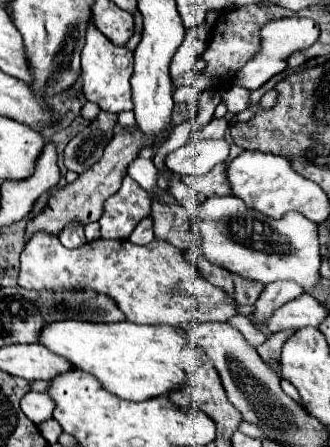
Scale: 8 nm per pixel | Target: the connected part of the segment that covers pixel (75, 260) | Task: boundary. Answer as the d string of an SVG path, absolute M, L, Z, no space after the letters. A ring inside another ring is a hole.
M38 232L20 256L18 286L26 290L94 290L114 298L122 308L128 322L136 324L170 324L180 326L190 332L194 320L206 322L228 322L238 314L238 304L230 296L208 284L200 270L190 264L180 250L166 242L150 242L146 246L136 246L128 240L94 240L76 250L68 250L60 244L56 236Z

